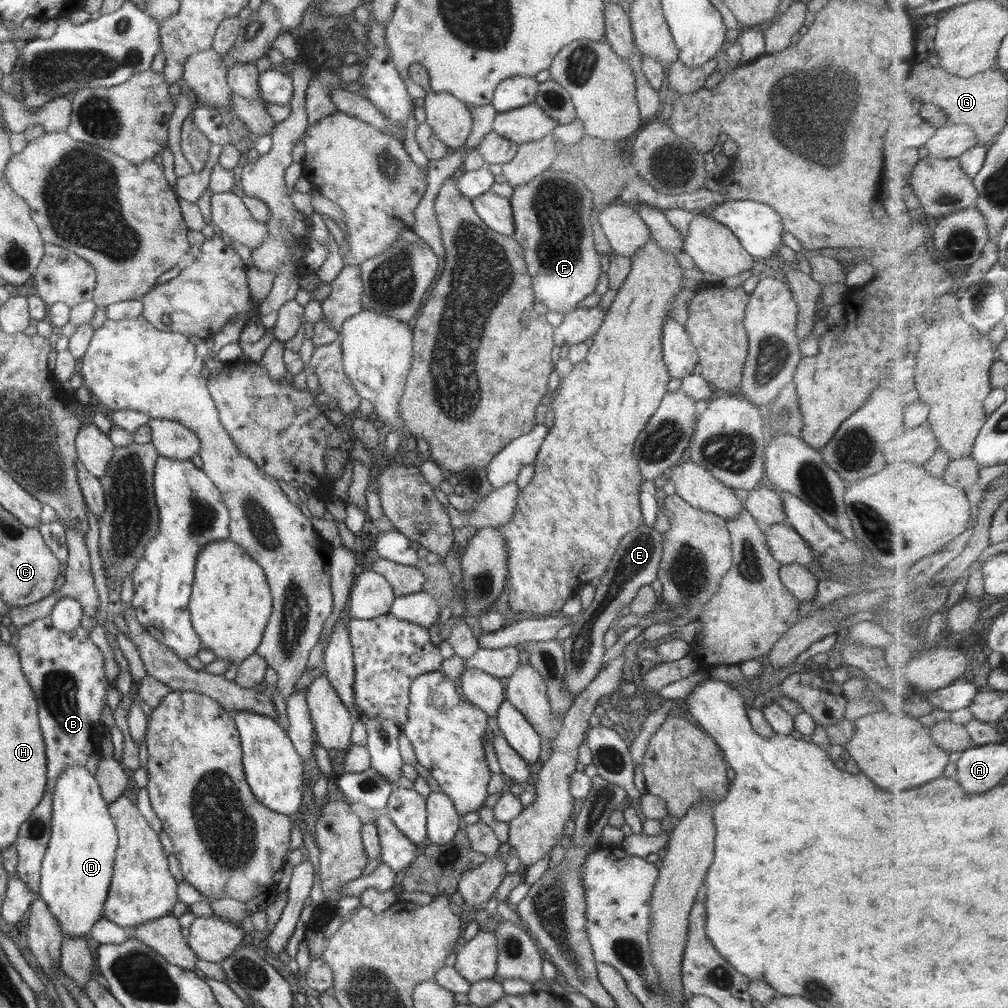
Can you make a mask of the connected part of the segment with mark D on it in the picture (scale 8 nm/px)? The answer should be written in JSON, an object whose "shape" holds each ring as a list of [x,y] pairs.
{"shape":[[[67,766],[58,777],[52,793],[51,837],[41,864],[39,897],[48,905],[59,922],[64,936],[89,936],[103,914],[111,885],[114,859],[119,843],[117,829],[109,813],[109,805],[101,795],[95,776],[84,766]]]}

